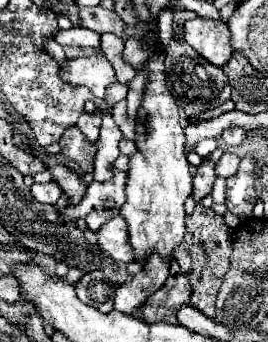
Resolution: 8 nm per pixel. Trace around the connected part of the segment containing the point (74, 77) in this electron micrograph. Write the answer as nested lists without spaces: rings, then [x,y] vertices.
[[[101,55],[75,57],[75,59],[67,59],[59,67],[59,77],[67,85],[75,85],[75,87],[83,85],[95,97],[103,99],[107,85],[115,81],[115,71],[111,63]]]

